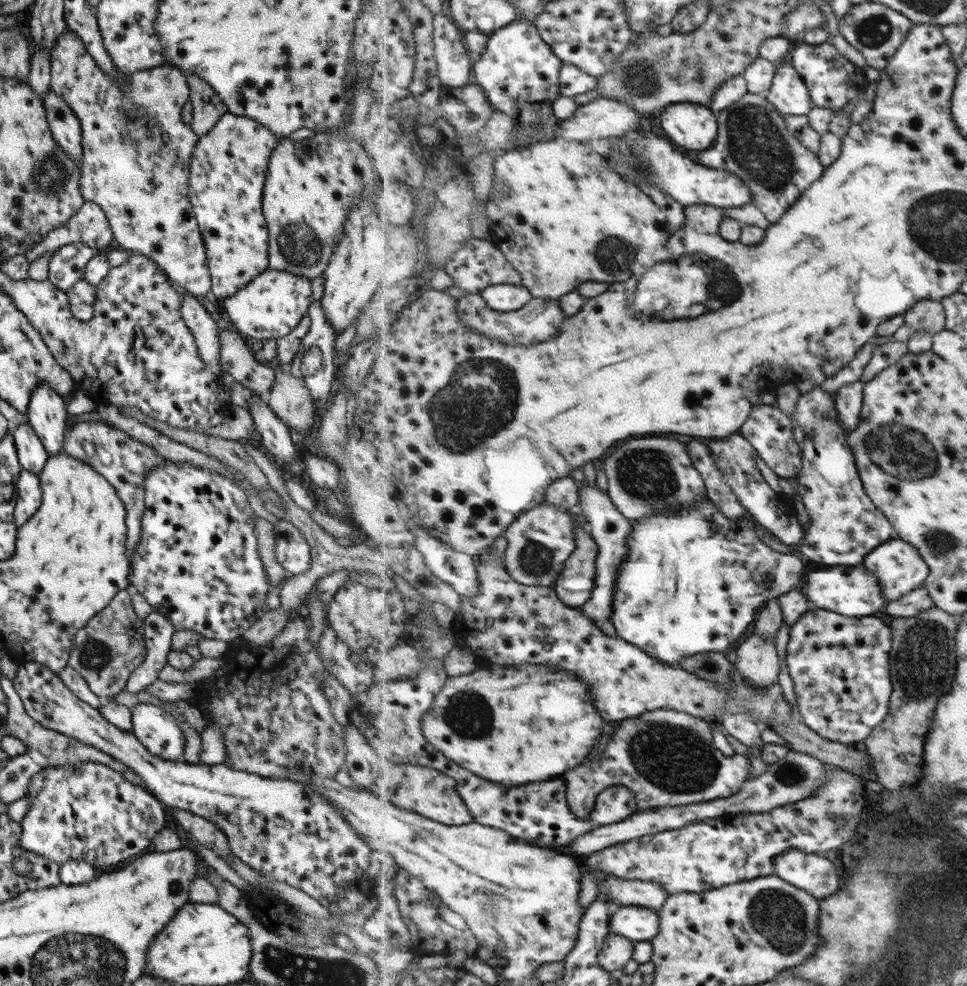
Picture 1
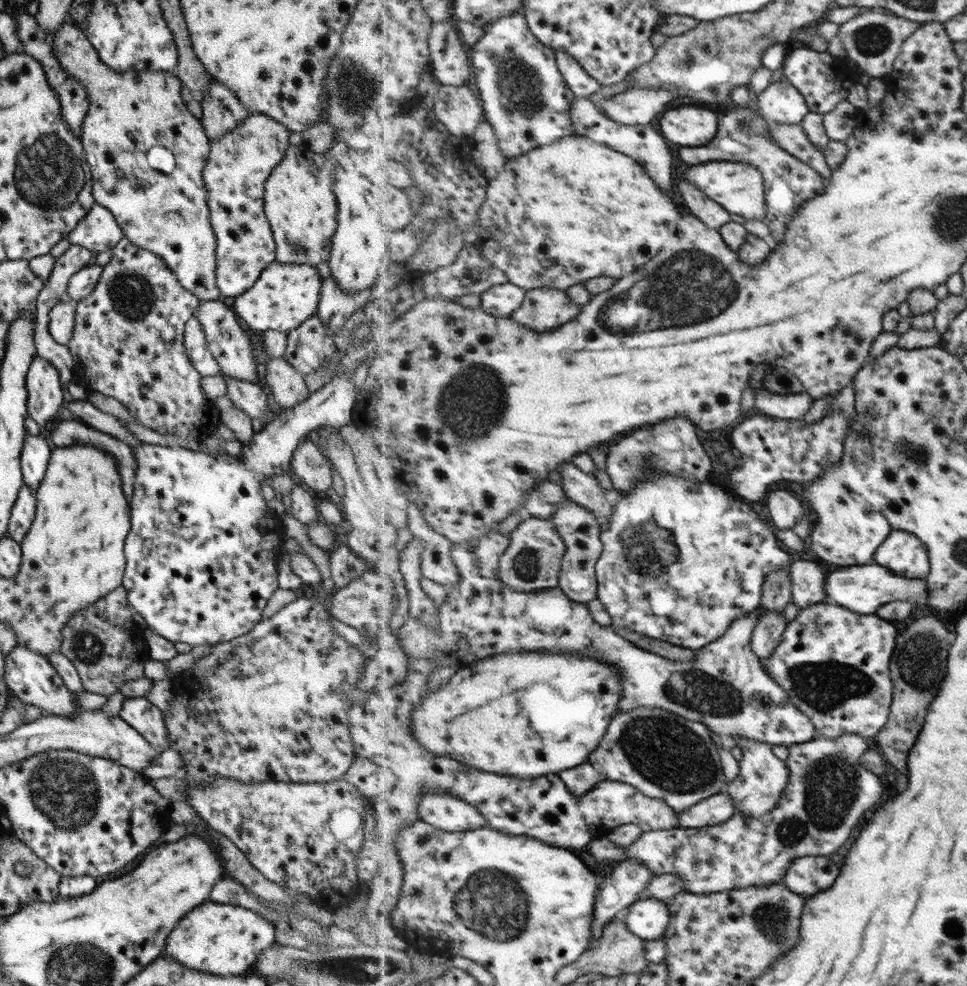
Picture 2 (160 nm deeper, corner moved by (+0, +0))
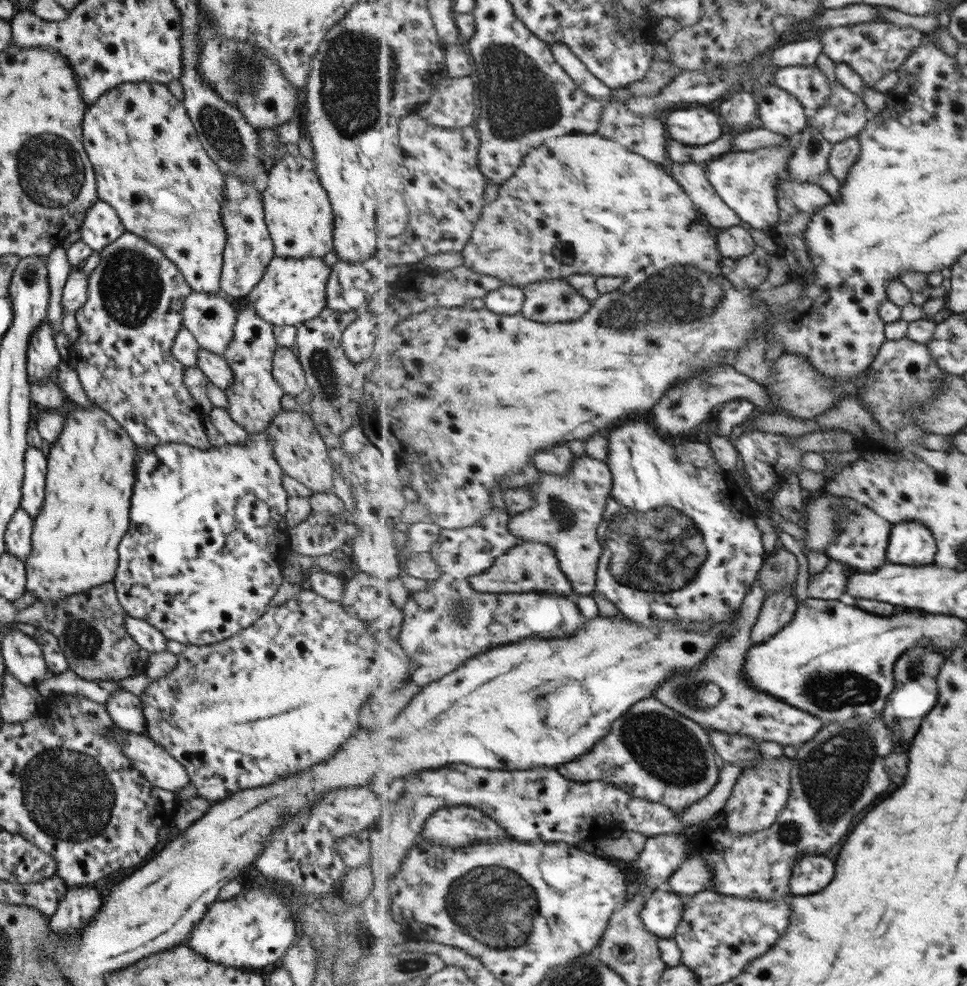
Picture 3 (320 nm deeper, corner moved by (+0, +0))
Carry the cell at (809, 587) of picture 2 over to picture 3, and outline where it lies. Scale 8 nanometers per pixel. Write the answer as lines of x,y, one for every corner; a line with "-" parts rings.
831,559
823,572
809,577
809,594
816,599
841,598
854,571
851,565

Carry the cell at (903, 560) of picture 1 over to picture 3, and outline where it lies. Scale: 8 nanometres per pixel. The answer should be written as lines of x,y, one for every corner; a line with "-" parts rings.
911,521
894,525
887,556
891,563
911,564
911,562
915,562
915,566
919,566
921,562
935,563
938,555
937,550
937,539
933,536
933,531
929,530
929,527
922,522

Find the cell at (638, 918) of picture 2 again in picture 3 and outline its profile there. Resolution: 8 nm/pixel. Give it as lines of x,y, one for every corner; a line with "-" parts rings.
657,890
648,896
642,919
646,927
660,939
671,939
682,923
686,897
671,891

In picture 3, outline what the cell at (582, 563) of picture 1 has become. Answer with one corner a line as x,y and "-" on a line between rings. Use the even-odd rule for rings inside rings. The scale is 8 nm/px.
585,454
574,460
574,466
565,476
541,472
540,481
527,488
533,491
536,503
516,514
509,521
509,530
522,541
532,540
553,547
563,572
573,583
575,596
592,595
597,587
598,566
604,551
598,530
614,491
614,476
608,461
-
557,510
569,512
569,520
565,518
567,524
563,524
563,516
559,516

